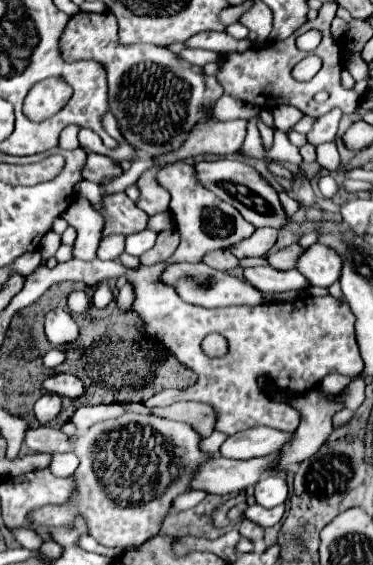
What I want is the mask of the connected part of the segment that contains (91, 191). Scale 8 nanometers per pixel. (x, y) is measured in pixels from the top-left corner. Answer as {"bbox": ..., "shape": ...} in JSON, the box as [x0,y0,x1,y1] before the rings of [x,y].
{"bbox":[74,180,103,210],"shape":[[[82,180],[74,187],[76,196],[78,198],[82,197],[90,201],[96,210],[100,210],[100,198],[103,194],[101,188],[102,187],[99,184],[88,180]]]}

